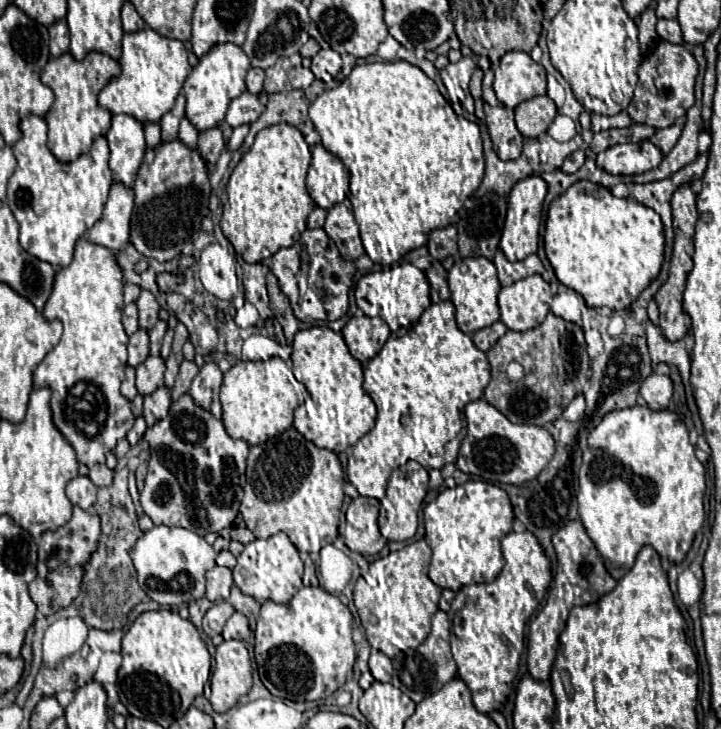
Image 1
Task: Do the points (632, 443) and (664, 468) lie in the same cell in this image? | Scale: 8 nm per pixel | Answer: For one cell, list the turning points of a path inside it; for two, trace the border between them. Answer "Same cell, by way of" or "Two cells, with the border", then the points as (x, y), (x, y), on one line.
Same cell, by way of (649, 457)

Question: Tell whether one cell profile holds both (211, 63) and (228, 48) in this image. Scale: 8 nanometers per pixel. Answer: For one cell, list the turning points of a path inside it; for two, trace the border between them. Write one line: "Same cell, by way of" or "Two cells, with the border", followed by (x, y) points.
Same cell, by way of (219, 54)

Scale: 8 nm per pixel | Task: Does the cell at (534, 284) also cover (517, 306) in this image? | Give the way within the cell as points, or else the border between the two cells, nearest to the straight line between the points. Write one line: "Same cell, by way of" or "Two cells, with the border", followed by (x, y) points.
Same cell, by way of (534, 296), (522, 308)

